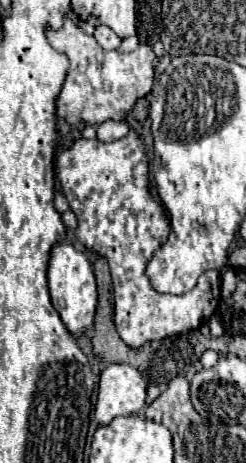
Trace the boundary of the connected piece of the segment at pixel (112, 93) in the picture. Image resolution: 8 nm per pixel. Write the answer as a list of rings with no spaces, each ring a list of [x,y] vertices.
[[[65,18],[61,30],[57,32],[47,30],[47,38],[49,44],[55,46],[55,50],[63,52],[71,62],[67,80],[57,98],[57,116],[61,120],[69,124],[73,122],[101,124],[105,120],[121,120],[133,108],[137,98],[143,98],[151,92],[153,78],[155,78],[153,46],[139,44],[137,50],[127,54],[119,50],[107,52],[99,48],[93,36],[85,34],[77,24],[73,24],[71,18]]]

